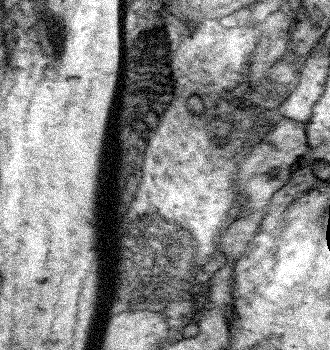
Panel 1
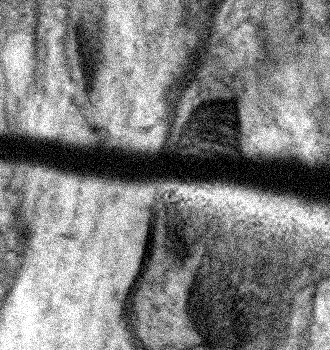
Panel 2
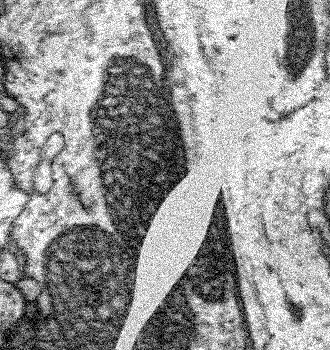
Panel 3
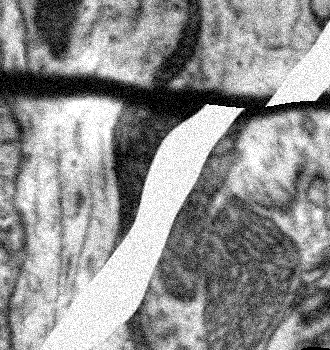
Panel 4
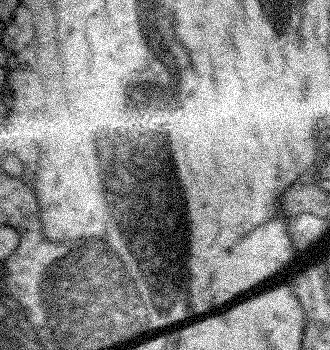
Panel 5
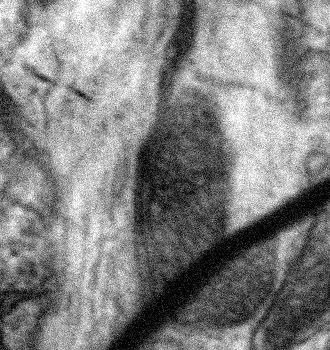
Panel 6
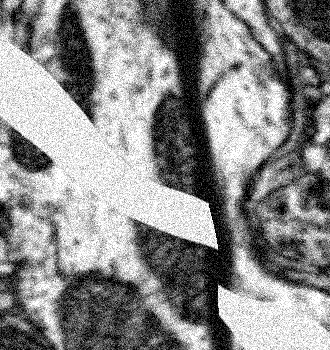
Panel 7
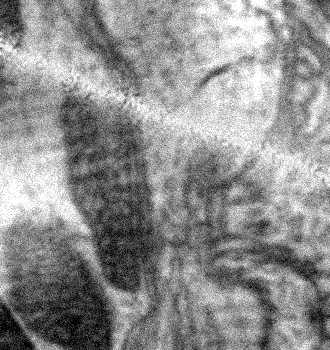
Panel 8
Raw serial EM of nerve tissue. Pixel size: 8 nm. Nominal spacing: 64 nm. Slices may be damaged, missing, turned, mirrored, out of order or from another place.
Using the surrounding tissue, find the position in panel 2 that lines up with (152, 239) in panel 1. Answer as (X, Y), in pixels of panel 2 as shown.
(245, 235)

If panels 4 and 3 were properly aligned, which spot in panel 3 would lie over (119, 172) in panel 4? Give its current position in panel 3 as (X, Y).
(229, 242)

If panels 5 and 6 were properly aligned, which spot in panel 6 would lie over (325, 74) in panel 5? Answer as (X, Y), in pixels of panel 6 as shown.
(3, 56)

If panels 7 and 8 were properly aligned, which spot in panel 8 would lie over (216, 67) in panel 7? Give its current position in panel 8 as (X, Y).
(230, 58)

